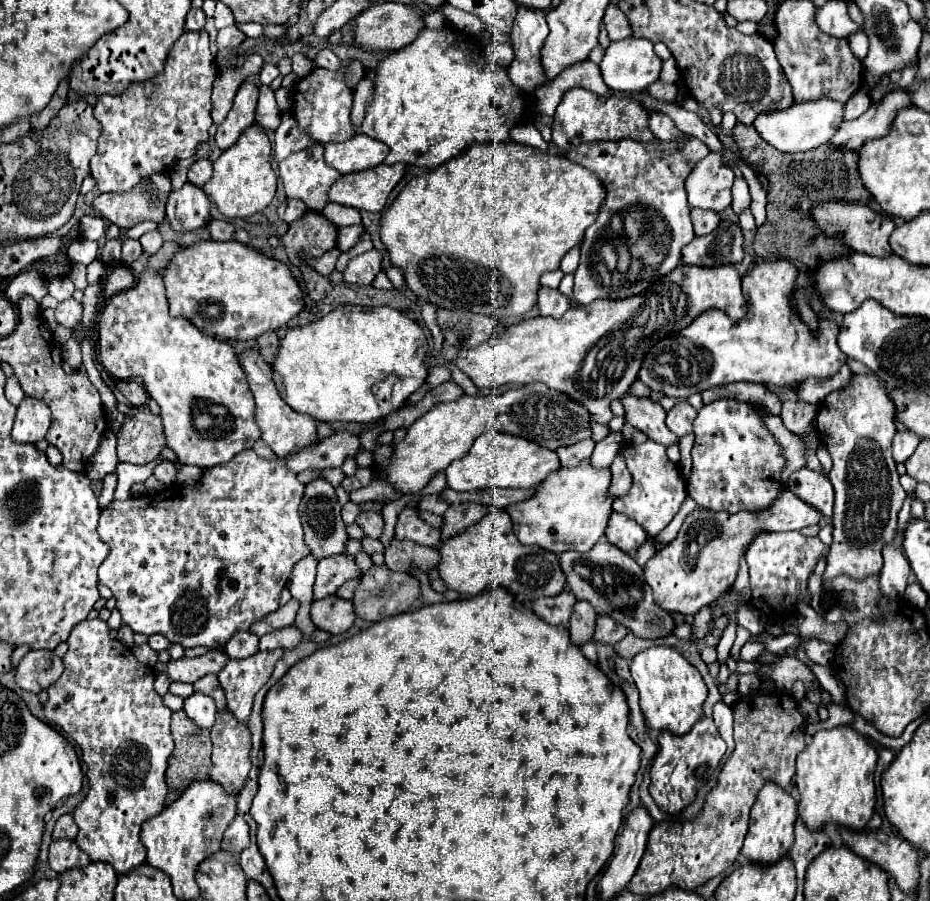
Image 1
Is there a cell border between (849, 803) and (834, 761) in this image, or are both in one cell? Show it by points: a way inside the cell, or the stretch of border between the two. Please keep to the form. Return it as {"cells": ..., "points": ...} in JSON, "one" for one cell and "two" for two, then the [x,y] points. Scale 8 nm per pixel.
{"cells":"one","points":[[846,780]]}

